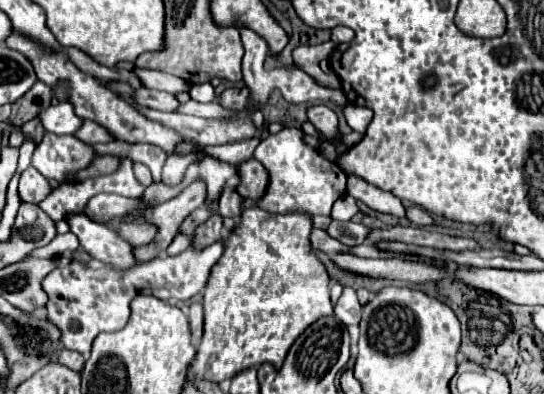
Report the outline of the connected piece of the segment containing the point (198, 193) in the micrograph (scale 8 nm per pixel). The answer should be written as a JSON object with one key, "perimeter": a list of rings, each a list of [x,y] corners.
{"perimeter":[[[197,179],[193,181],[181,195],[157,205],[151,213],[151,223],[157,223],[157,239],[151,245],[145,247],[135,247],[133,255],[137,255],[137,259],[141,259],[143,263],[157,257],[161,251],[167,249],[167,245],[173,241],[173,237],[179,231],[179,225],[197,209],[205,205],[205,197],[207,197],[207,189],[205,189],[205,181]]]}

